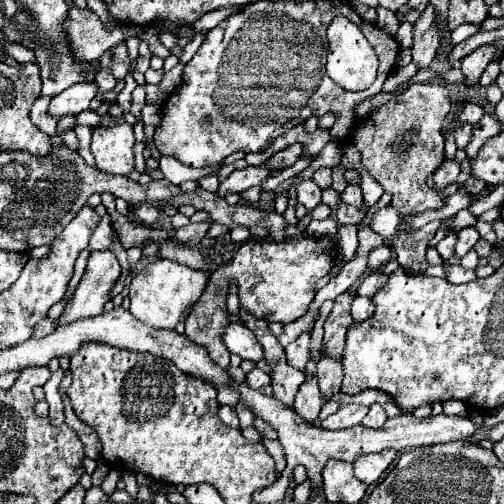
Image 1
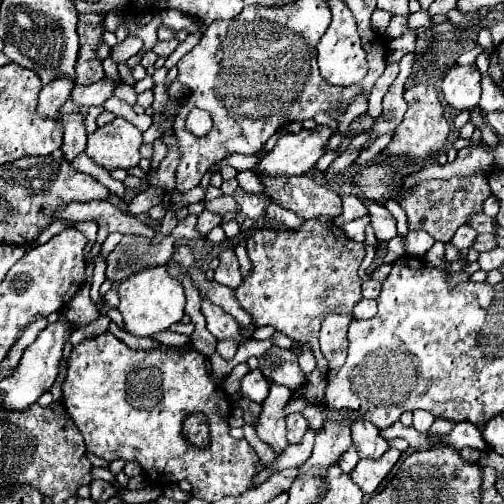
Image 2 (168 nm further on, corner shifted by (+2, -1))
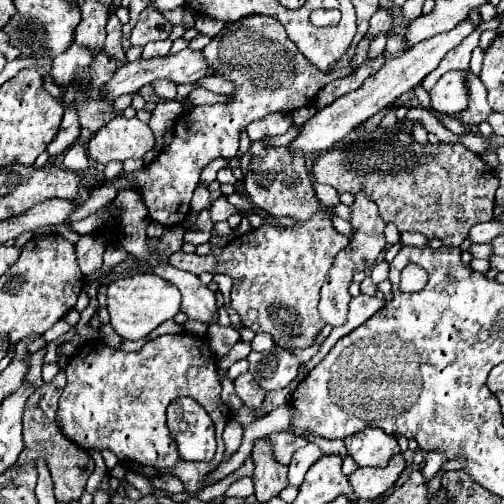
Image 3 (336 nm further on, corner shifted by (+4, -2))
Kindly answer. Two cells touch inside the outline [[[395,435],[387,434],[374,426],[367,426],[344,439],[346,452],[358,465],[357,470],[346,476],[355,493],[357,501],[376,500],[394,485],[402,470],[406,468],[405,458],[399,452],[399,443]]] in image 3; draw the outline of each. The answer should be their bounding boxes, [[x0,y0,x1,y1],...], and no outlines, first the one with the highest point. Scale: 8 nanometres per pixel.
[[344,426,399,468],[346,453,406,501]]

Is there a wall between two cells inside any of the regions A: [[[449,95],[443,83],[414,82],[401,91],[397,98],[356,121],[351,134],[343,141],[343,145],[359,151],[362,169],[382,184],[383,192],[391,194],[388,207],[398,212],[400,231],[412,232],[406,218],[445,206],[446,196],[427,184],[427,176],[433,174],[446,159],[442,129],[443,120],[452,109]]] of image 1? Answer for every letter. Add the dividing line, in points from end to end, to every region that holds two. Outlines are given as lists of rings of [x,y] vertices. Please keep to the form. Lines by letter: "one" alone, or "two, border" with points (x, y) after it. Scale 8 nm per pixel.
A: one

